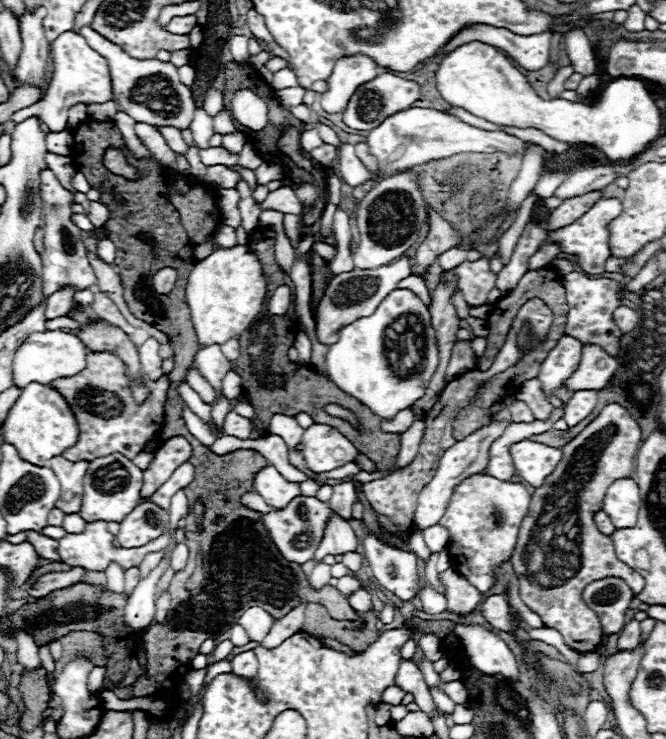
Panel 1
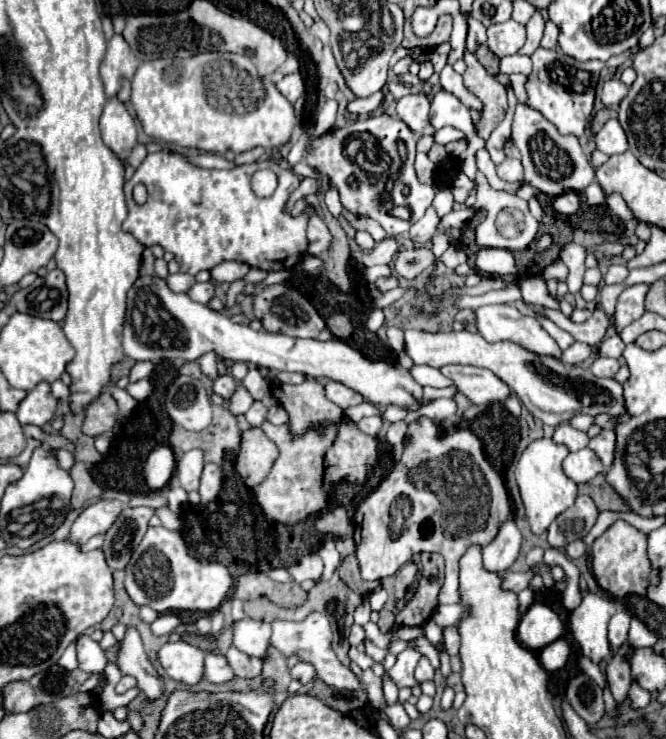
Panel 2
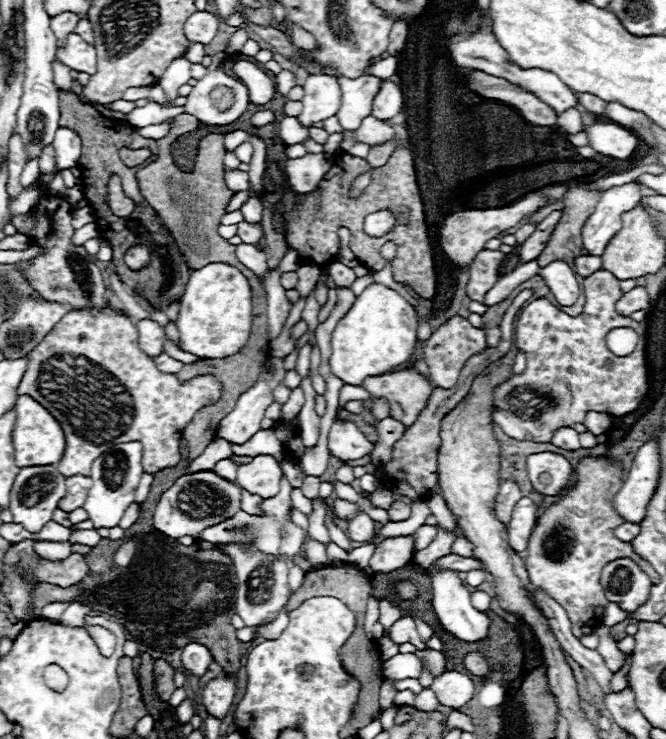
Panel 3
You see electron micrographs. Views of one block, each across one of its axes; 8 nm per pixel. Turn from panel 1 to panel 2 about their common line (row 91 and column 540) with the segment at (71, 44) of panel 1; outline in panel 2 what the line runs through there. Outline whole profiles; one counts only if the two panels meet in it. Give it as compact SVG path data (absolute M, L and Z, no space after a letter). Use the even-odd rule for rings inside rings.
M538 48L532 54L532 72L526 80L526 104L538 112L542 112L560 134L574 134L580 138L584 134L584 128L590 126L592 110L594 110L594 96L596 96L596 84L598 74L604 68L604 62L588 60L578 62L560 50L544 50Z

